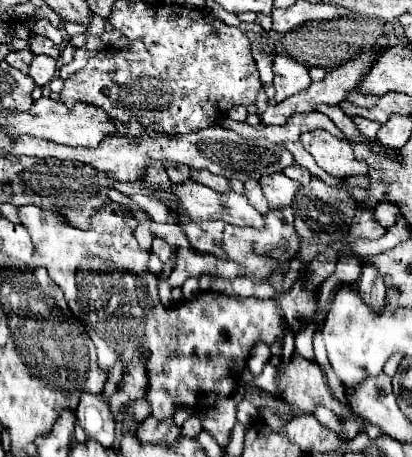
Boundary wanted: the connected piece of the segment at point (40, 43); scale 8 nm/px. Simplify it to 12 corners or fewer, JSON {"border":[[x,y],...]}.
{"border":[[32,35],[30,45],[36,55],[60,57],[60,47],[42,35]]}

